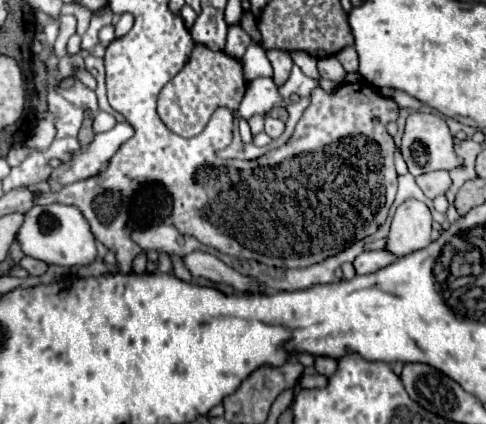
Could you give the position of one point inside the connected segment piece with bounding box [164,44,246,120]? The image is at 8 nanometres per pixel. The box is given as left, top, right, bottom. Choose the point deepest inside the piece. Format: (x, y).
(214, 79)

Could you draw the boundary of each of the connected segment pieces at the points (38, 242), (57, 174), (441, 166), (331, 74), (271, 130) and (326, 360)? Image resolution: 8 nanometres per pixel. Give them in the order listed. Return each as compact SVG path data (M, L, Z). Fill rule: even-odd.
M46 204L34 206L18 230L18 244L22 246L24 254L38 258L46 264L56 266L86 266L96 260L96 240L84 220L82 212L76 206L66 204Z
M120 122L112 130L104 134L96 134L94 142L86 148L82 148L80 154L76 154L70 162L62 162L60 168L52 170L50 182L60 184L72 184L76 180L96 176L102 166L114 156L114 152L134 136L134 128L130 122Z
M414 112L406 120L406 130L402 136L400 152L408 164L408 170L412 176L420 176L432 170L454 170L462 166L462 158L454 152L454 142L452 134L448 130L448 124L442 116L438 114L424 114L424 112Z
M324 58L318 60L318 70L322 72L320 76L326 80L332 80L336 84L340 84L346 78L346 70L342 68L342 64L336 58Z
M266 116L266 124L264 124L264 132L270 136L270 138L278 138L284 130L284 122L282 120L276 120L272 116Z
M316 356L314 358L314 368L318 374L326 374L332 376L332 372L336 372L336 360L330 356Z

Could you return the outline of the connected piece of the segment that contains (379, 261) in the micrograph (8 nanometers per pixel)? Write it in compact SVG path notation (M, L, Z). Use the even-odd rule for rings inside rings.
M378 250L378 252L362 252L356 260L354 260L354 270L356 274L372 274L388 264L392 264L396 260L396 256L392 256L386 250Z

